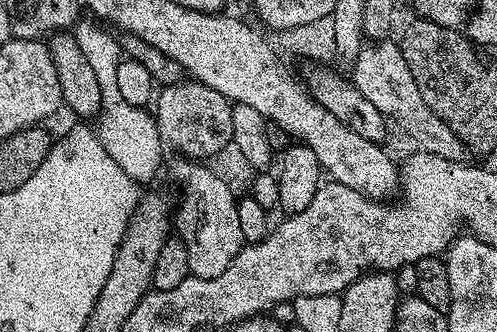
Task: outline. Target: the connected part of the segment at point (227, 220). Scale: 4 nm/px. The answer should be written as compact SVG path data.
M177 158L169 172L181 183L181 201L175 204L175 232L187 246L189 271L199 278L215 278L231 266L246 239L243 226L239 226L238 197L233 196L232 186L204 166L196 159Z

